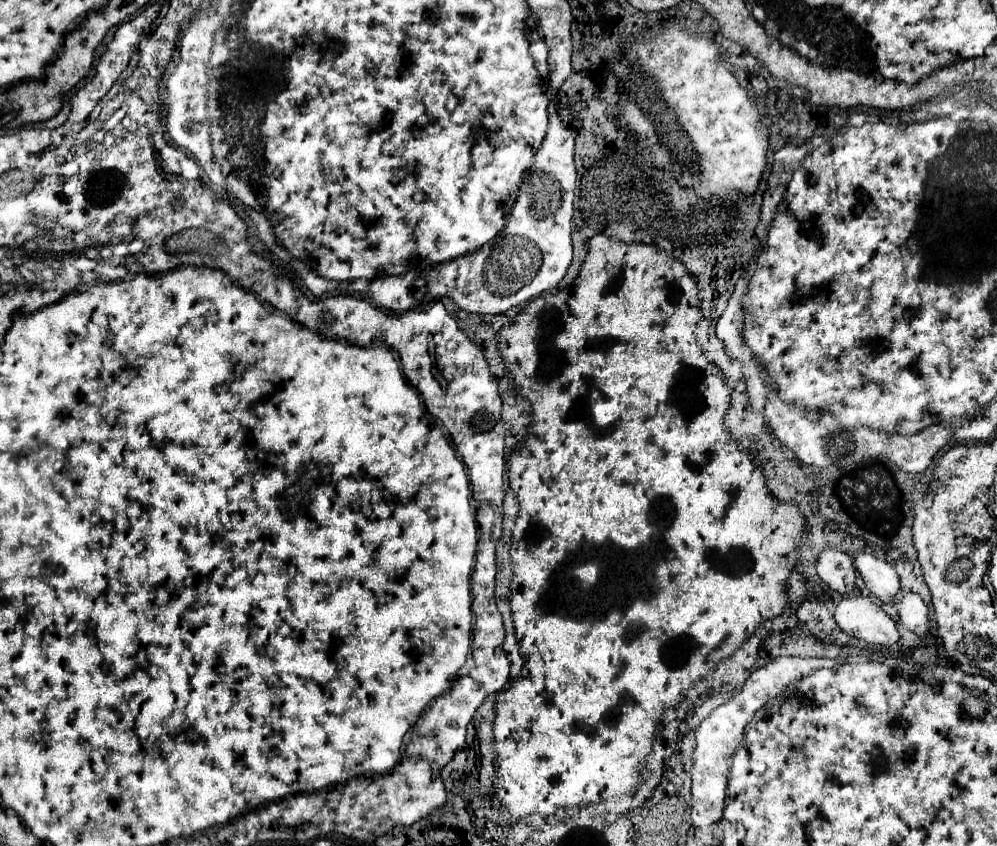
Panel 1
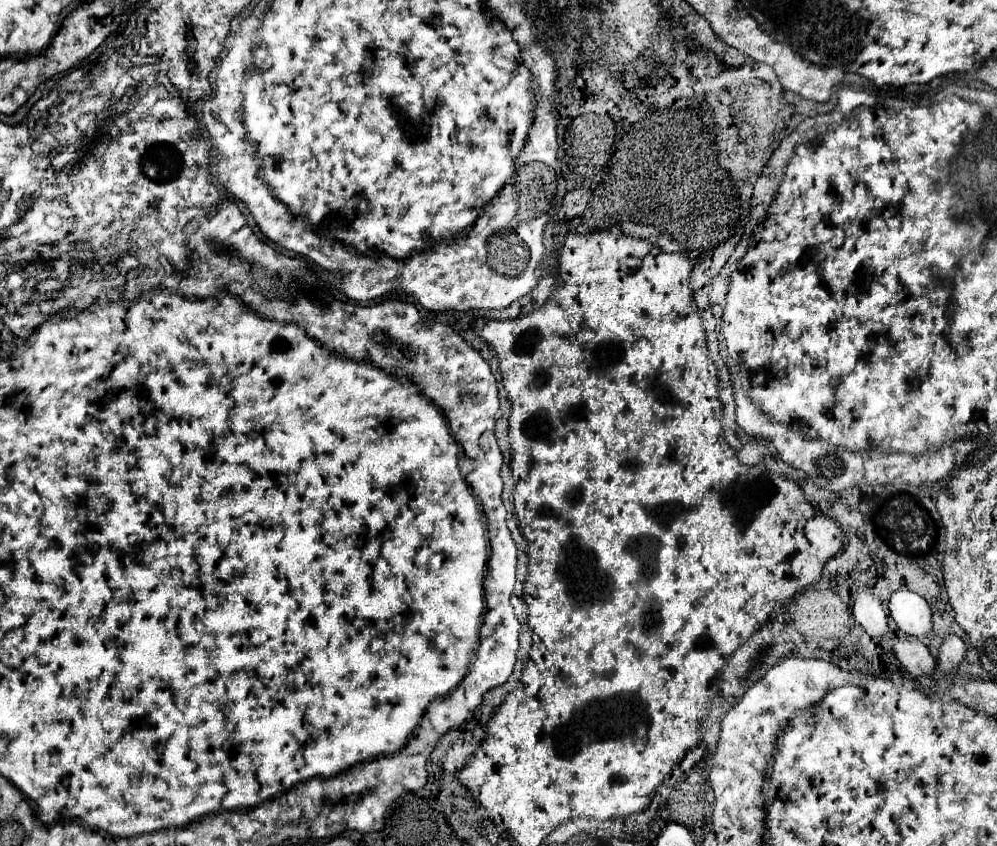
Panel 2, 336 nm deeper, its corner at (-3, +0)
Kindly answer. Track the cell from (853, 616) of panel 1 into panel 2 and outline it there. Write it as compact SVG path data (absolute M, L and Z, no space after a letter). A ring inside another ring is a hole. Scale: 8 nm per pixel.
M899 639L895 643L895 655L897 659L901 661L901 665L915 677L921 677L921 675L933 675L935 671L935 659L933 655L929 653L927 645L923 645L921 641L913 639Z

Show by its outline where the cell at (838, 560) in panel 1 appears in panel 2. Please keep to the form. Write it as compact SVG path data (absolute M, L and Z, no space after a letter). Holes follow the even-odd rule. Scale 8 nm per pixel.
M869 591L853 593L853 617L863 627L863 631L869 633L871 637L889 635L887 613L885 613L881 601L875 595L871 595Z

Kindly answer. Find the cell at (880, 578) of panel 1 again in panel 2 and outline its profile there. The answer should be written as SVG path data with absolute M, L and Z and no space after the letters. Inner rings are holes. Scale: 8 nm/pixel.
M899 589L903 597L895 597L895 593L889 599L889 615L895 621L895 625L899 627L901 633L911 635L911 637L925 637L931 627L931 607L927 605L927 601L907 589Z

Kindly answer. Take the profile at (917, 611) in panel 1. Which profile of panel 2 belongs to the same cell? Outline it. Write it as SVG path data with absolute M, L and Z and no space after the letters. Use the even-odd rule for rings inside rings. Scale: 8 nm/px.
M951 635L943 641L943 645L939 649L937 663L939 663L943 673L953 675L953 673L957 673L957 669L963 663L965 655L967 655L967 645L963 643L963 639L957 637L957 635Z

